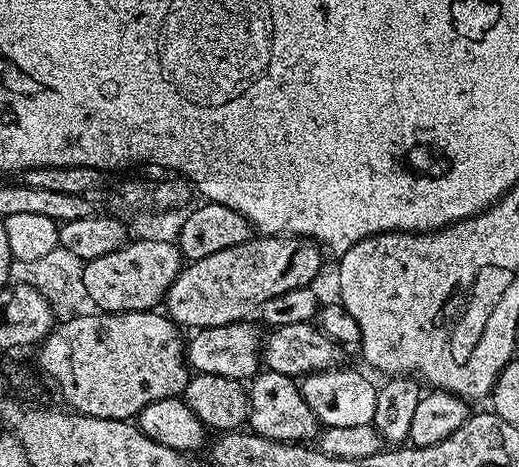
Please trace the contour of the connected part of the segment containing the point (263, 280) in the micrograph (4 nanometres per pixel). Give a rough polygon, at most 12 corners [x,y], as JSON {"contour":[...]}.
{"contour":[[251,236],[183,265],[182,328],[227,326],[322,270],[313,238]]}

